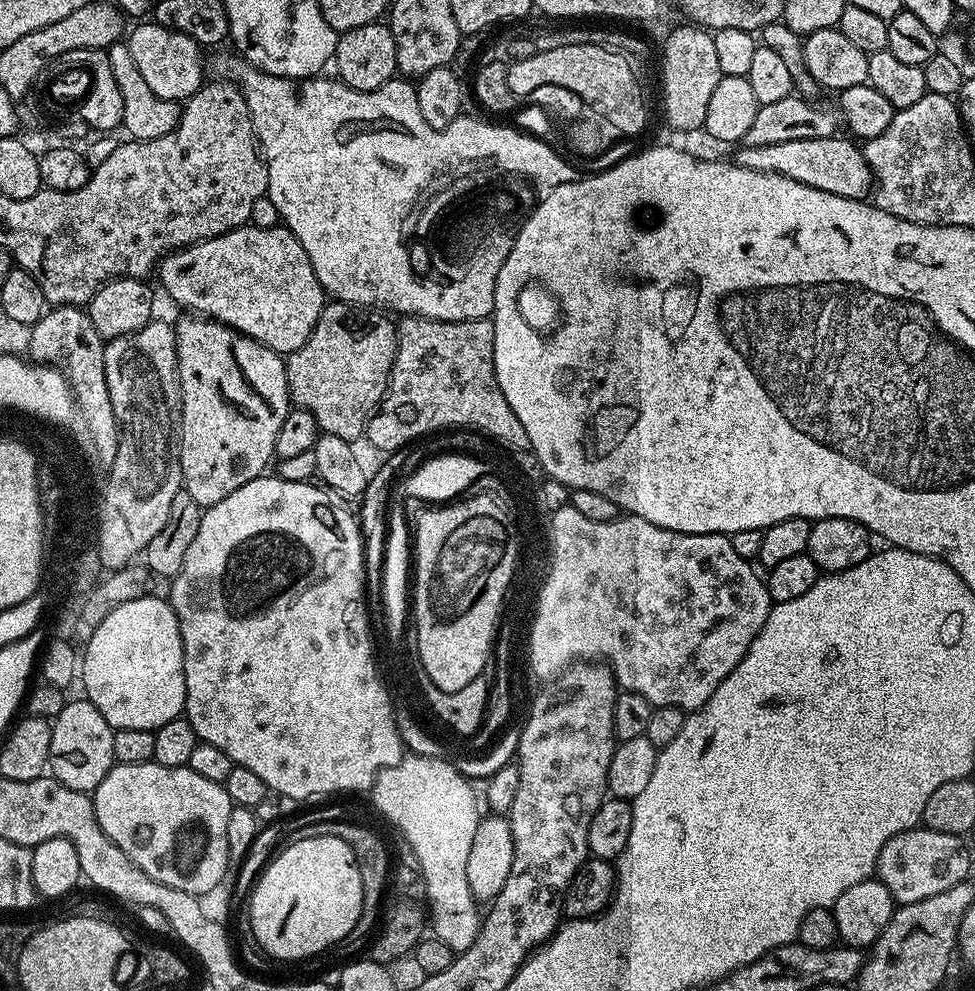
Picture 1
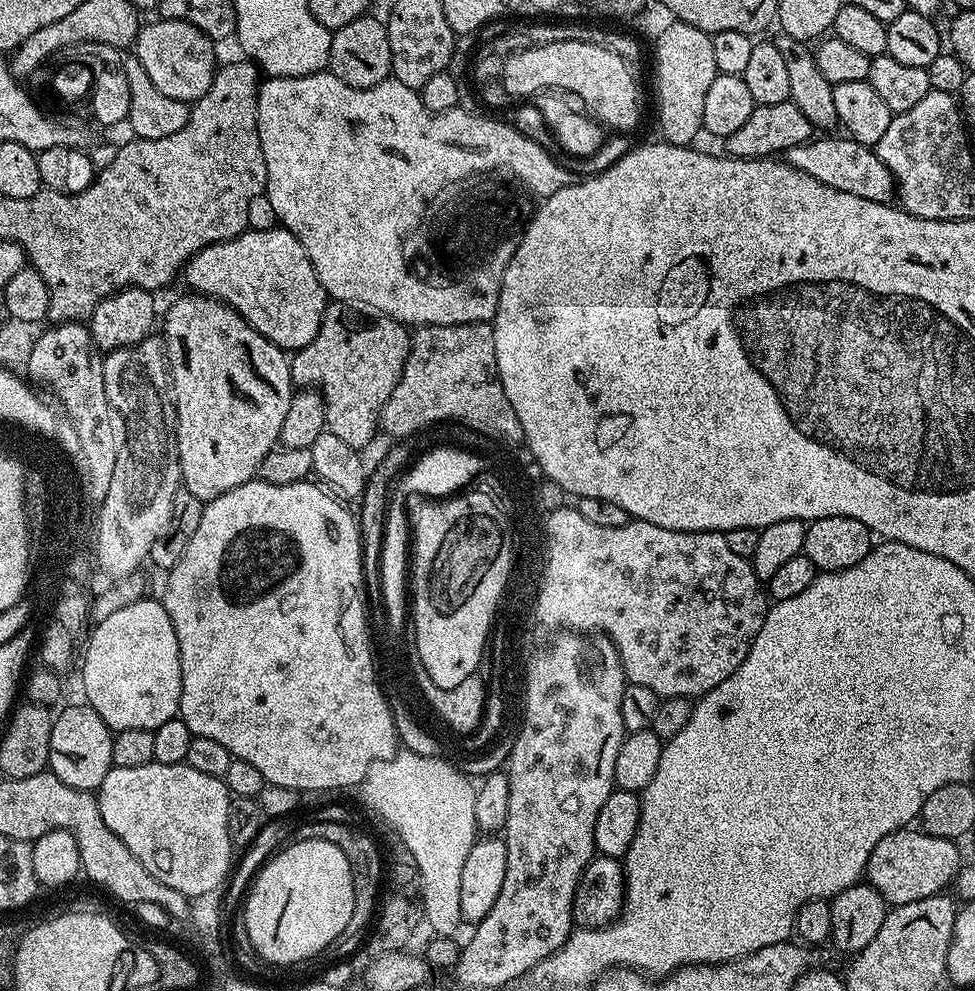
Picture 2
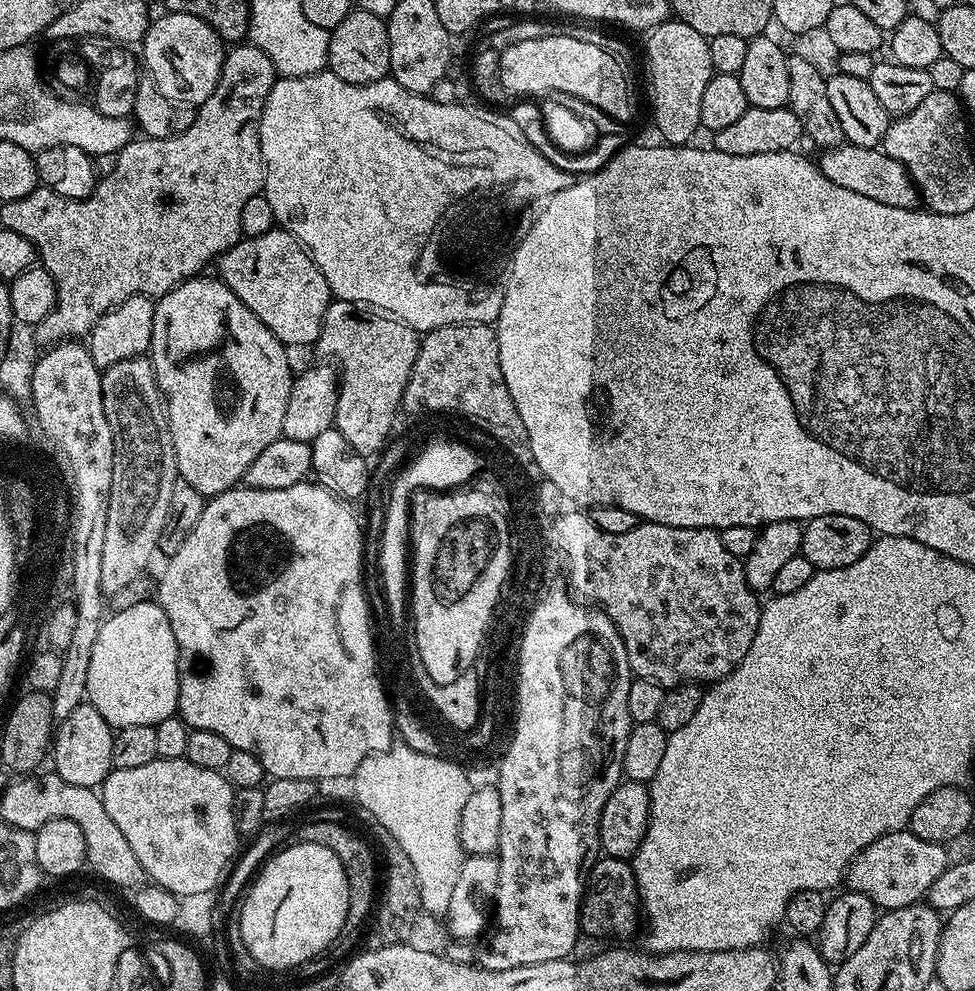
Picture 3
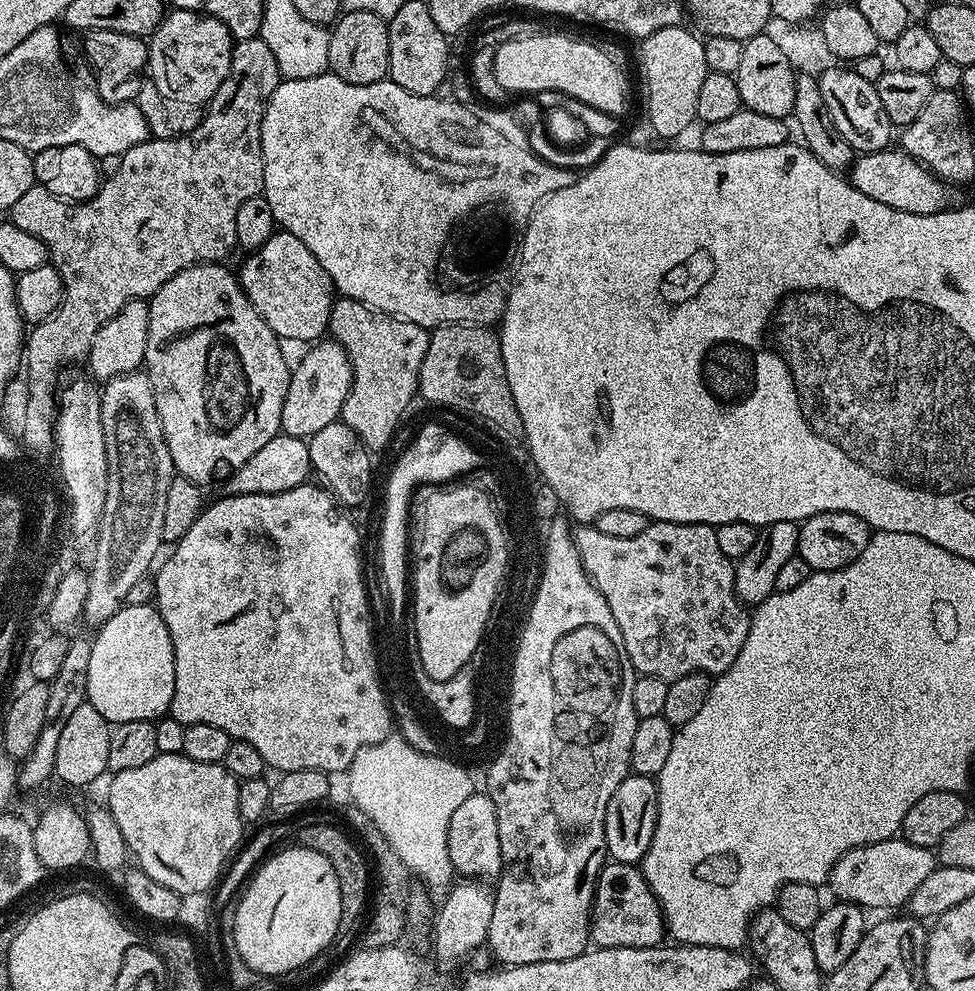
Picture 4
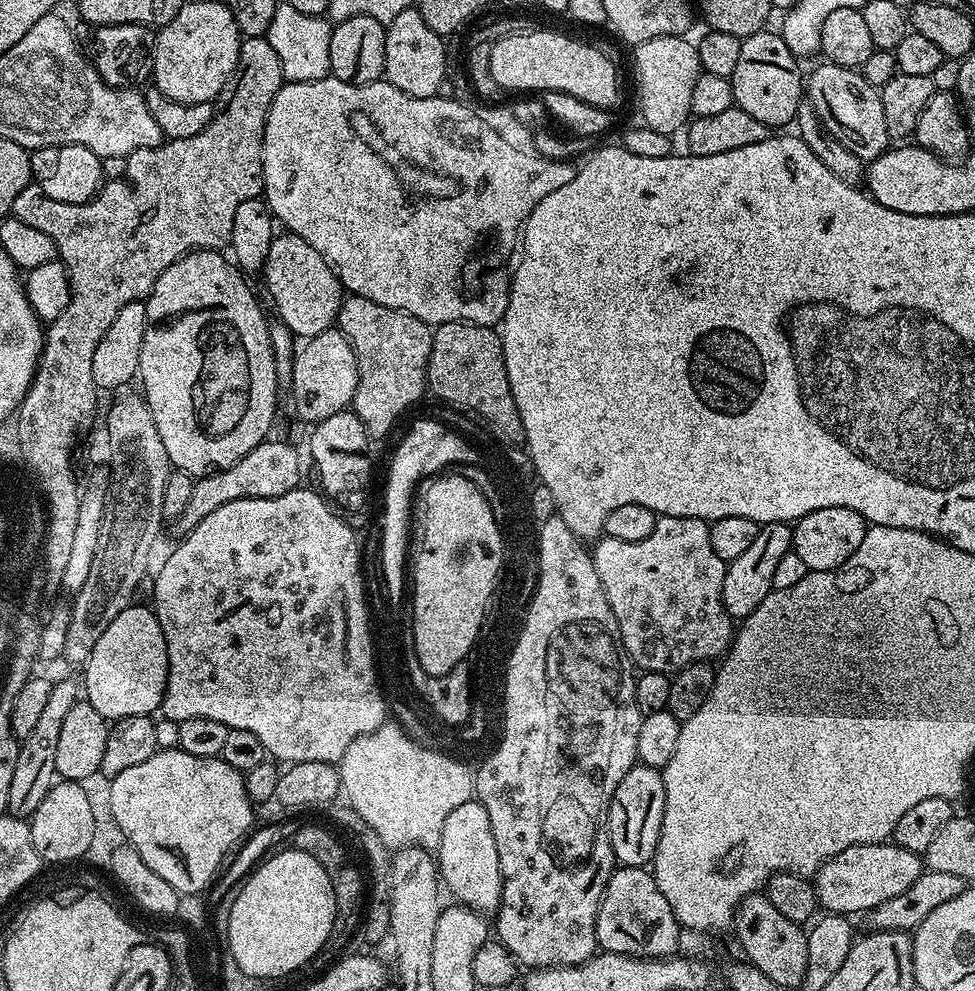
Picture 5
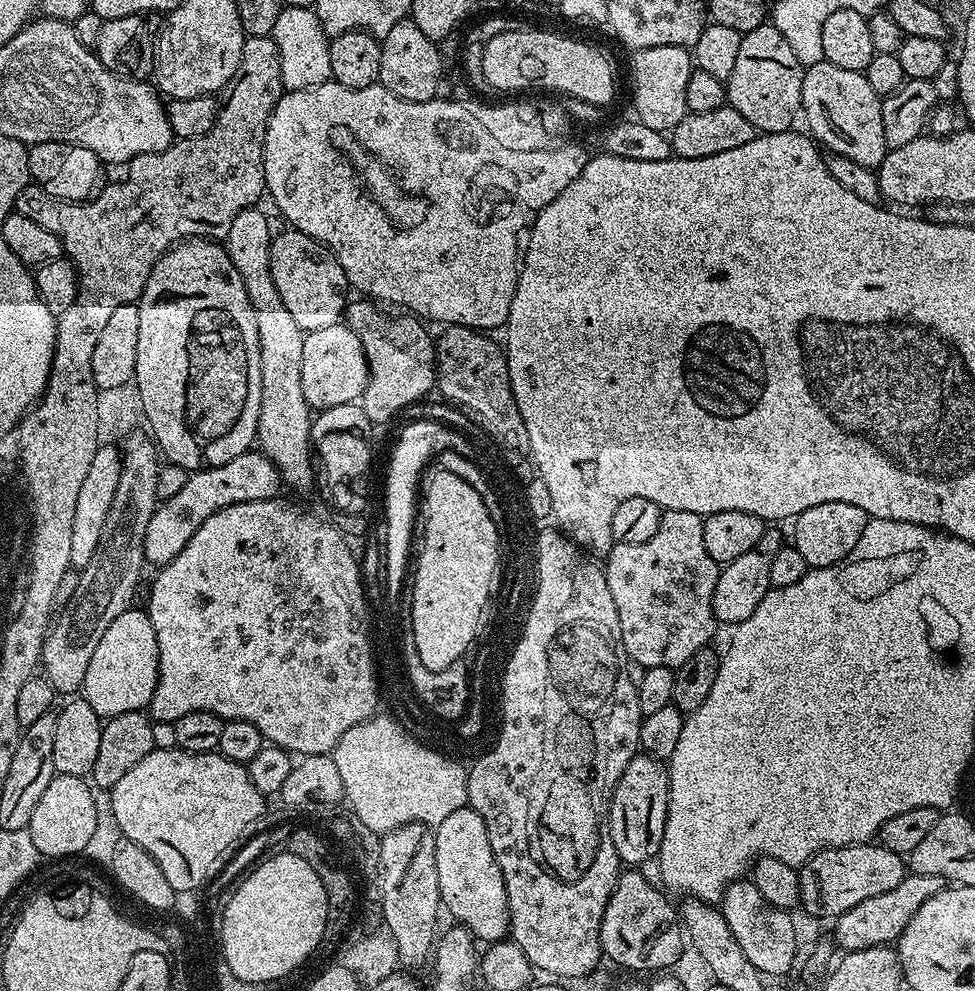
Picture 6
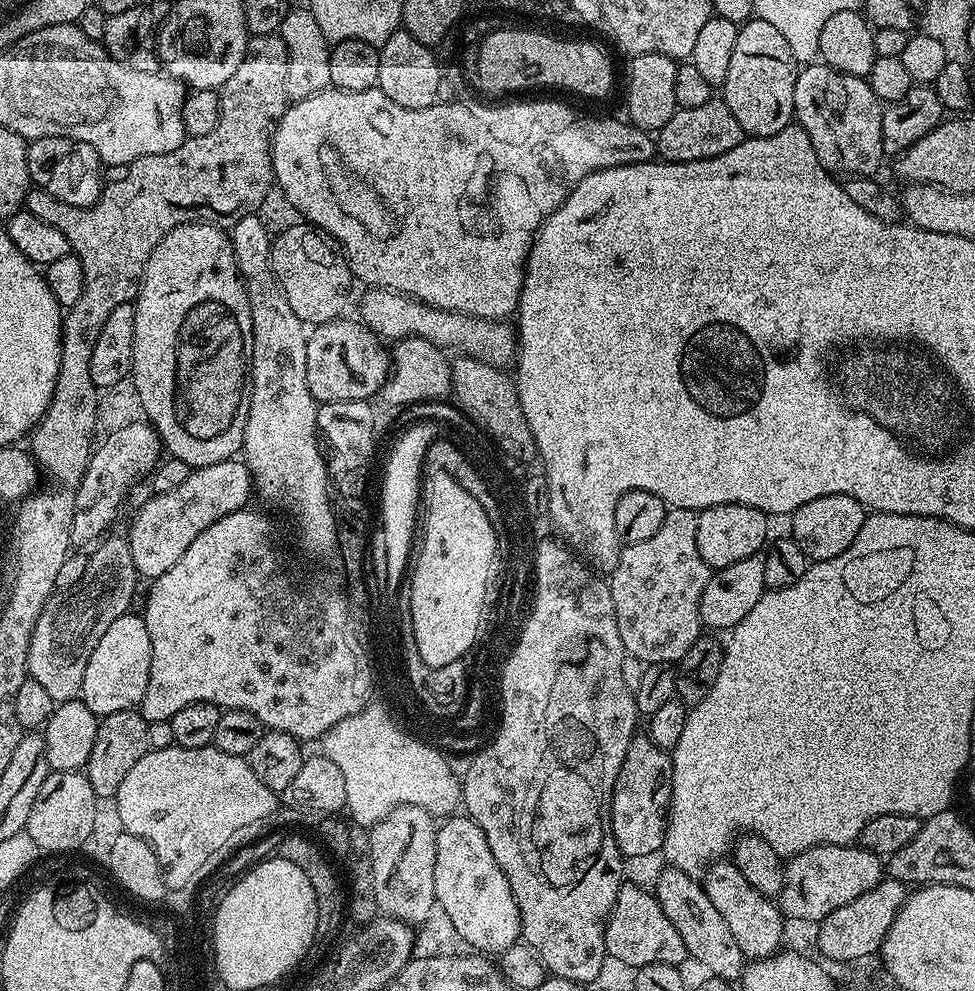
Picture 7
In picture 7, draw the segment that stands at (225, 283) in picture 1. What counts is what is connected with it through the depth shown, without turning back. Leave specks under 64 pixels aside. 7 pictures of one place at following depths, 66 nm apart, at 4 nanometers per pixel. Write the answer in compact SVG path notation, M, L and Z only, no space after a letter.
M300 224L273 239L272 269L280 283L280 291L286 294L286 302L290 302L294 314L298 314L305 325L315 326L335 320L343 313L340 311L348 304L348 291L354 285L354 277L348 261L333 247L327 235Z

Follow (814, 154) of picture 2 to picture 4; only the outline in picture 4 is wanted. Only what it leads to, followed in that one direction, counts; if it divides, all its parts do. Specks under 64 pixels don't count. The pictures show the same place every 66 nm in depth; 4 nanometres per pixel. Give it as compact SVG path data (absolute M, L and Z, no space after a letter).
M903 150L892 151L860 154L853 159L850 184L859 195L874 198L874 202L882 202L882 206L902 210L906 214L938 214L953 207L953 185L945 184L929 168L922 167Z

